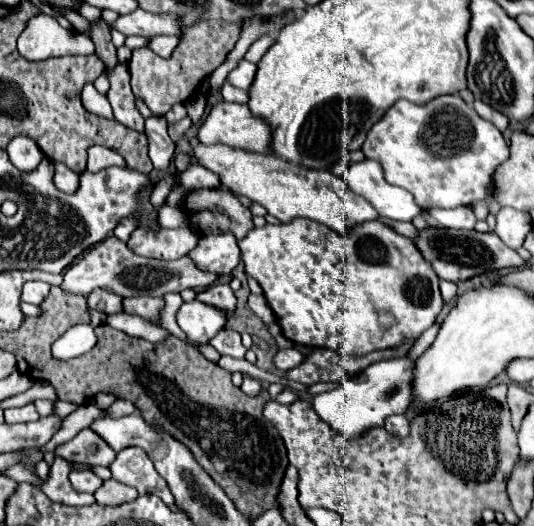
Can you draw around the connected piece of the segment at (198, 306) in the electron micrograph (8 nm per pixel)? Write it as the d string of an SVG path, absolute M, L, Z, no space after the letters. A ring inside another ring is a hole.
M187 302L177 312L177 324L187 334L189 344L209 344L209 340L225 326L225 316L203 302Z

